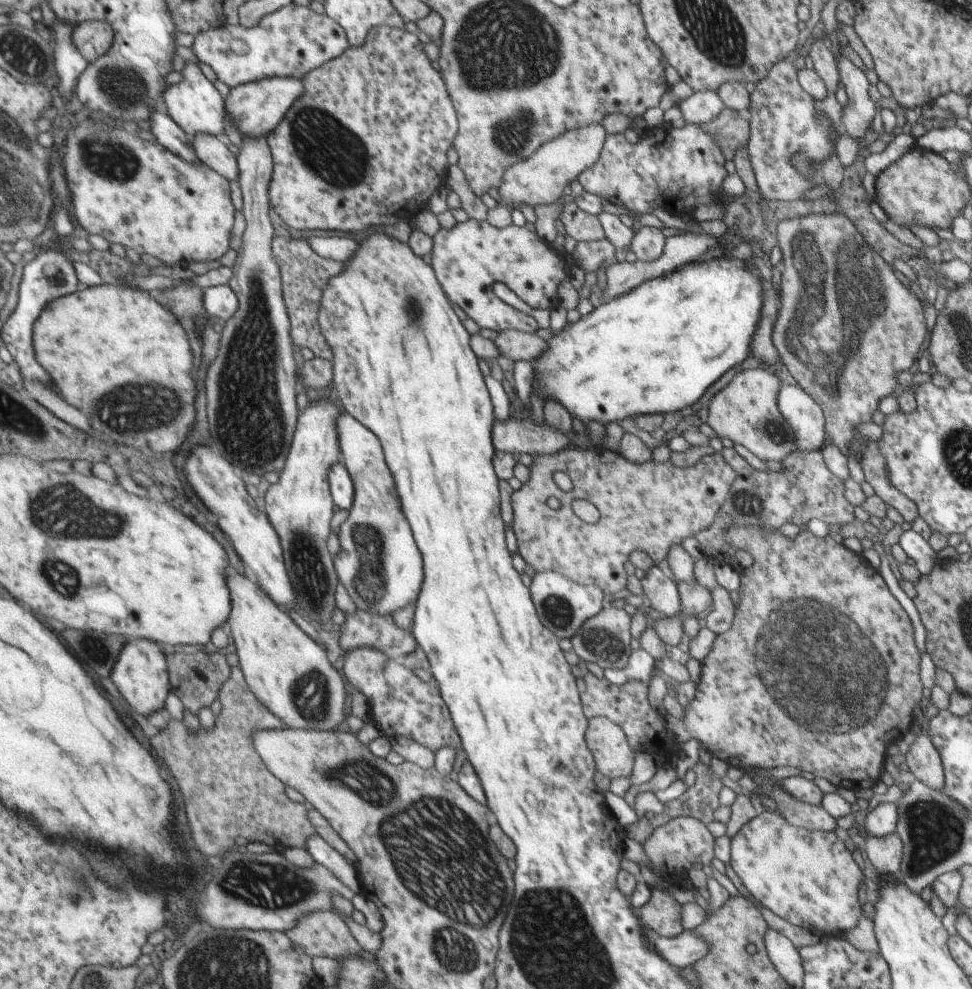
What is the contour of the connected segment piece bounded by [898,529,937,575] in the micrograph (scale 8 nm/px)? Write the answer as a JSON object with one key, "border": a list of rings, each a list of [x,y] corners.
{"border":[[[911,529],[903,531],[898,539],[898,544],[906,556],[913,560],[914,567],[919,571],[920,575],[931,572],[937,562],[936,552],[919,534]]]}

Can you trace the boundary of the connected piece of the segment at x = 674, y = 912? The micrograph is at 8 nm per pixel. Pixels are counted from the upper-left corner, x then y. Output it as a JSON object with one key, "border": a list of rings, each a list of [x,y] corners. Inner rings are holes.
{"border":[[[653,890],[649,900],[640,906],[640,915],[647,928],[659,933],[659,937],[671,938],[683,931],[679,920],[682,906],[675,896],[667,896],[663,890]]]}

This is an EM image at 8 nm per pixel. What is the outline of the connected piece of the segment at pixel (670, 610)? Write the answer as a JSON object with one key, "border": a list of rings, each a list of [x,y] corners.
{"border":[[[654,564],[645,572],[640,585],[645,604],[665,617],[672,617],[679,612],[679,597],[676,584],[667,577]]]}

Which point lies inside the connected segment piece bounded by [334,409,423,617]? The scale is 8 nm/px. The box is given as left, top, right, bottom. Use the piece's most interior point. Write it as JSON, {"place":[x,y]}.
{"place":[380,579]}

